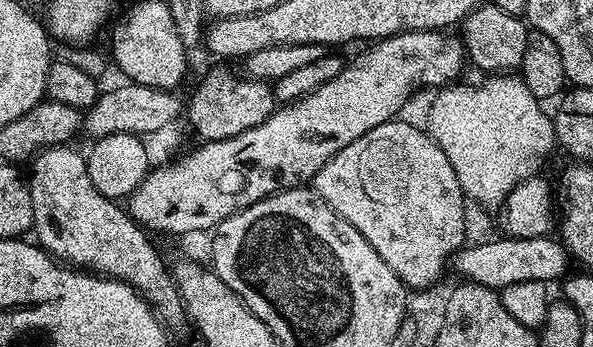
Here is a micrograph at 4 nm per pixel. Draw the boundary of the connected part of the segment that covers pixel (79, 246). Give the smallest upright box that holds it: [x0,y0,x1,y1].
[27,146,185,326]

